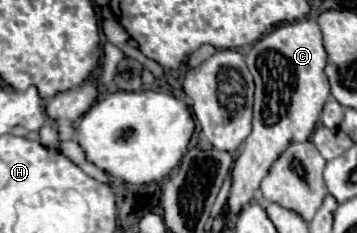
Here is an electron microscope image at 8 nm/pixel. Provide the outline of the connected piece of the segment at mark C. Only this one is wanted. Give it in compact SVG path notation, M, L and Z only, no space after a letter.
M302 19L272 29L252 45L246 55L246 65L256 83L254 119L252 133L246 137L244 147L232 167L234 181L226 203L230 217L252 201L260 181L268 173L270 165L278 159L280 151L284 151L290 141L306 141L310 137L330 95L328 79L324 75L326 51L316 21Z

